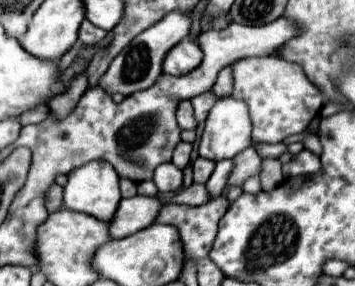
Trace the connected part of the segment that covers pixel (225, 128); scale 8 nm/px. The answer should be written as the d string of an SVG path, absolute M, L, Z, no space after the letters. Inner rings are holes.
M232 95L222 97L208 113L200 139L200 155L212 161L232 159L252 143L250 131L252 123L246 103Z

